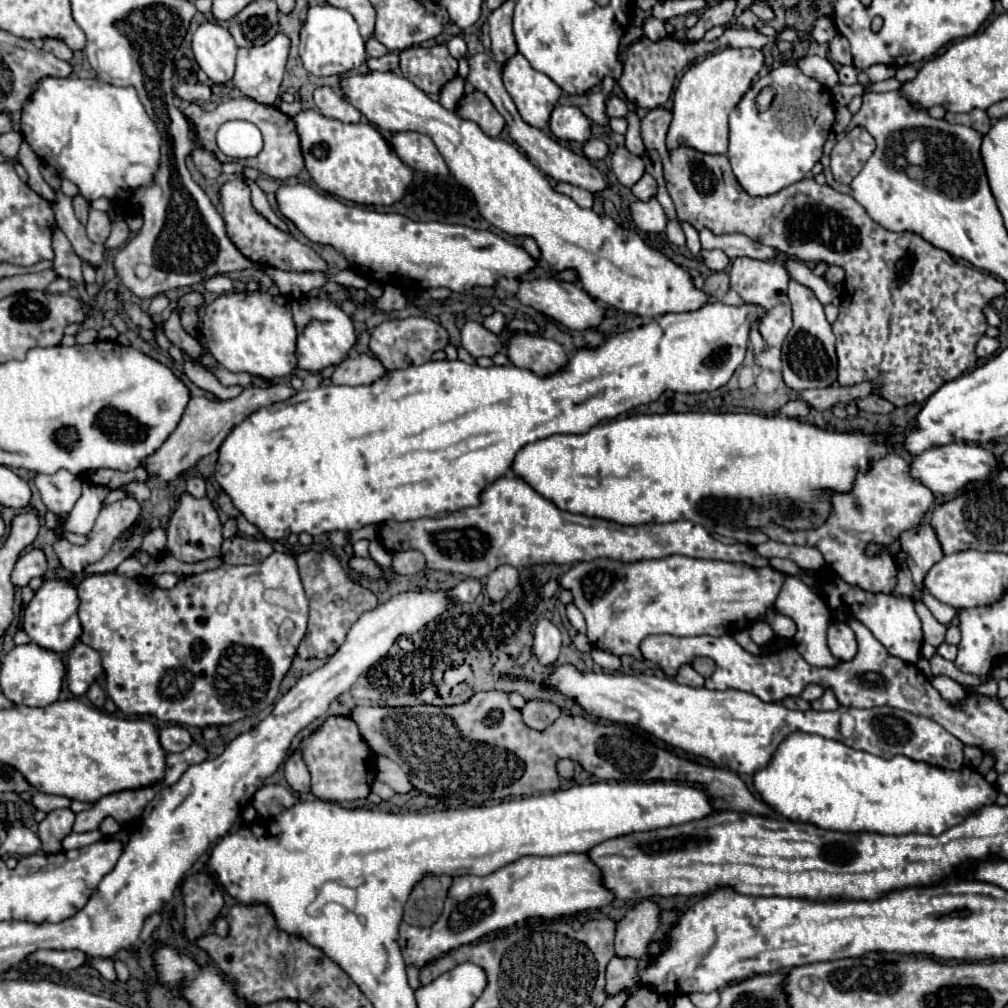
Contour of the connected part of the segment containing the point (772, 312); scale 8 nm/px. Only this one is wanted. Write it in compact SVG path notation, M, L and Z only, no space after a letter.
M736 257L730 267L730 287L746 301L756 303L768 311L768 315L758 323L758 331L768 343L768 347L780 347L792 329L792 311L788 301L788 281L790 273L780 261L758 261L750 257Z

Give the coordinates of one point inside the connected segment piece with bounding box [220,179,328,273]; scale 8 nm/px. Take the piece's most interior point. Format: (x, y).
(258, 240)

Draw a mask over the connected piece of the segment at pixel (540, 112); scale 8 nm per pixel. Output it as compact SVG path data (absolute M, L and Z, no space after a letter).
M516 53L512 55L512 59L508 59L502 67L502 81L504 81L504 87L506 91L510 93L512 101L516 103L522 119L532 125L532 127L538 127L538 129L544 129L548 125L548 119L550 119L550 113L552 109L556 107L556 101L560 99L562 95L562 89L550 79L546 77L544 73L536 71L530 67L530 63L524 59L524 55Z

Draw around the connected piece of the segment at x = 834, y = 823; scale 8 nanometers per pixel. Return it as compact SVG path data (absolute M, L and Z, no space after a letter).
M800 731L788 735L774 753L774 757L770 759L770 765L754 773L754 787L762 795L762 799L778 813L782 813L786 819L814 823L822 829L832 831L872 831L882 835L906 835L906 833L940 835L948 827L962 823L970 813L974 813L974 809L994 803L998 795L998 789L990 785L984 779L984 775L980 775L972 767L962 767L960 771L940 769L924 761L912 761L906 755L894 755L892 759L882 759L866 751L856 751L840 741Z

